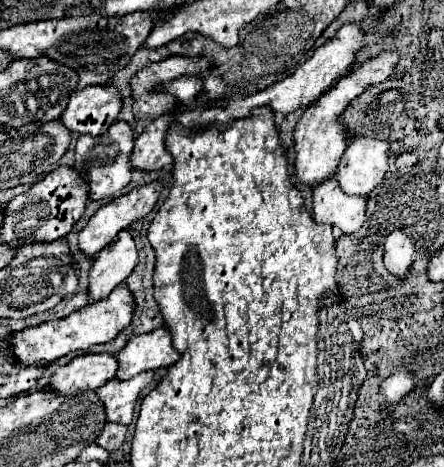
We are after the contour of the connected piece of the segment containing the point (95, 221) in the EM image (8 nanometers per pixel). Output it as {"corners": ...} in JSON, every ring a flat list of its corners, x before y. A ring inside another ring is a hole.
{"corners":[[154,180,154,182,150,182,150,184,144,184,144,186,140,186,140,188,130,190,128,194,122,194,122,196,114,198,112,202,104,204,102,208,98,208,96,214,88,220,88,224,84,226,84,230,82,230,80,236,78,236,78,240,80,240,80,244,78,244,80,250,86,252,88,256,98,254,104,246,108,246,108,244,112,242,112,238,114,238,120,230,124,230,124,228,128,228,132,222,144,218,144,216,156,206,162,188,164,188,162,182,160,182,160,180]]}

